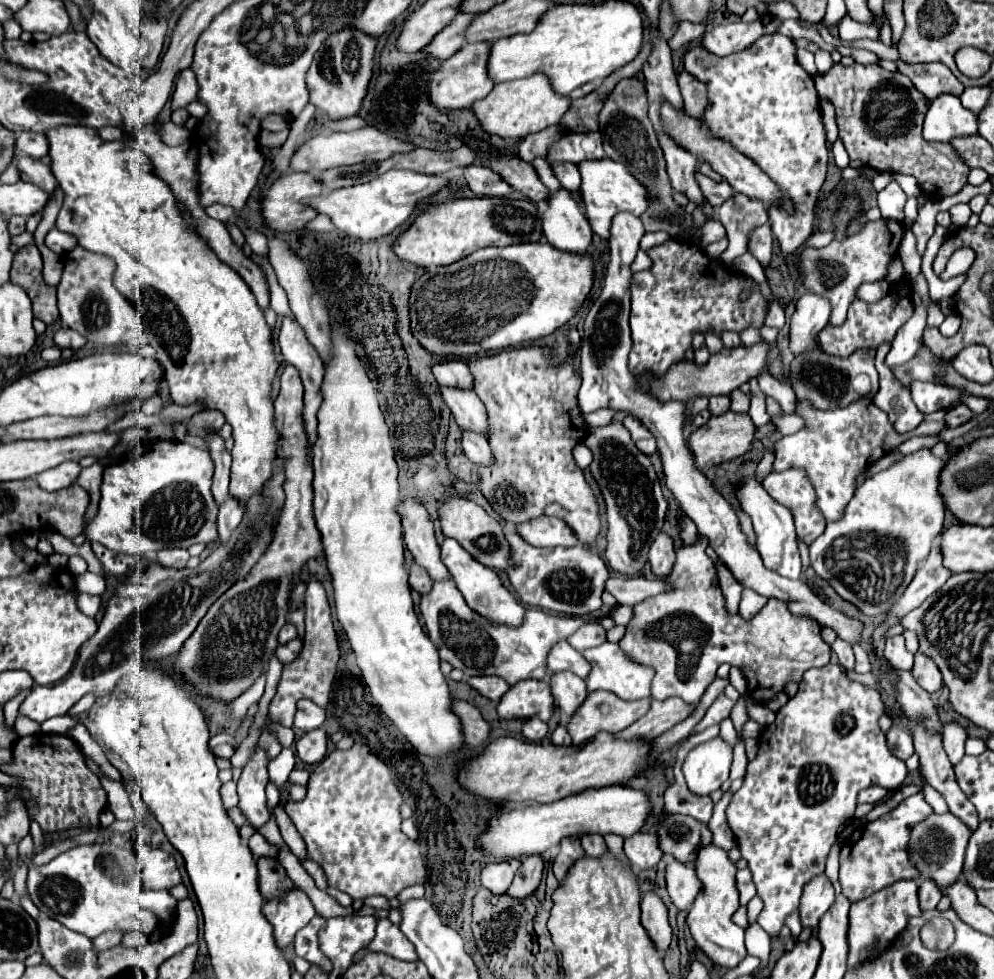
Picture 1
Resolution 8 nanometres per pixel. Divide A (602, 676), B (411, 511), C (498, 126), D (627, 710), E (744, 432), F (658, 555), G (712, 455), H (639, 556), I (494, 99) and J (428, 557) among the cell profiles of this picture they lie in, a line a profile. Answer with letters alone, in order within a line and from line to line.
A
B J
C I
D
E G
F
H

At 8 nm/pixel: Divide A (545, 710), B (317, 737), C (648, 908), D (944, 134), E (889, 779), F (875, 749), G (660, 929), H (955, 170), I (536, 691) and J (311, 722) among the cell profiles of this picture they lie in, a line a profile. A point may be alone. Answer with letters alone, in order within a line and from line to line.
A I
B
C G
D
E F
H
J

